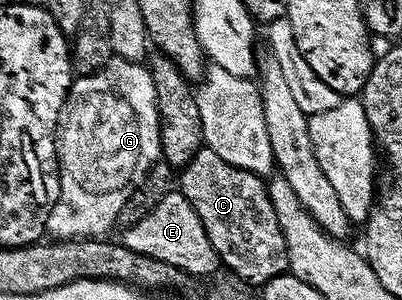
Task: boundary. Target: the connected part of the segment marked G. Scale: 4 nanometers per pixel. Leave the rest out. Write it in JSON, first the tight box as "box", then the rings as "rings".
{"box":[46,59,161,239],"rings":[[[115,59],[97,73],[76,76],[67,90],[67,102],[63,104],[57,152],[59,198],[53,211],[49,211],[46,232],[55,239],[102,238],[110,234],[107,232],[113,227],[116,228],[121,207],[125,207],[129,195],[133,195],[141,179],[145,179],[147,172],[161,157],[159,112],[150,68],[138,61]]]}

